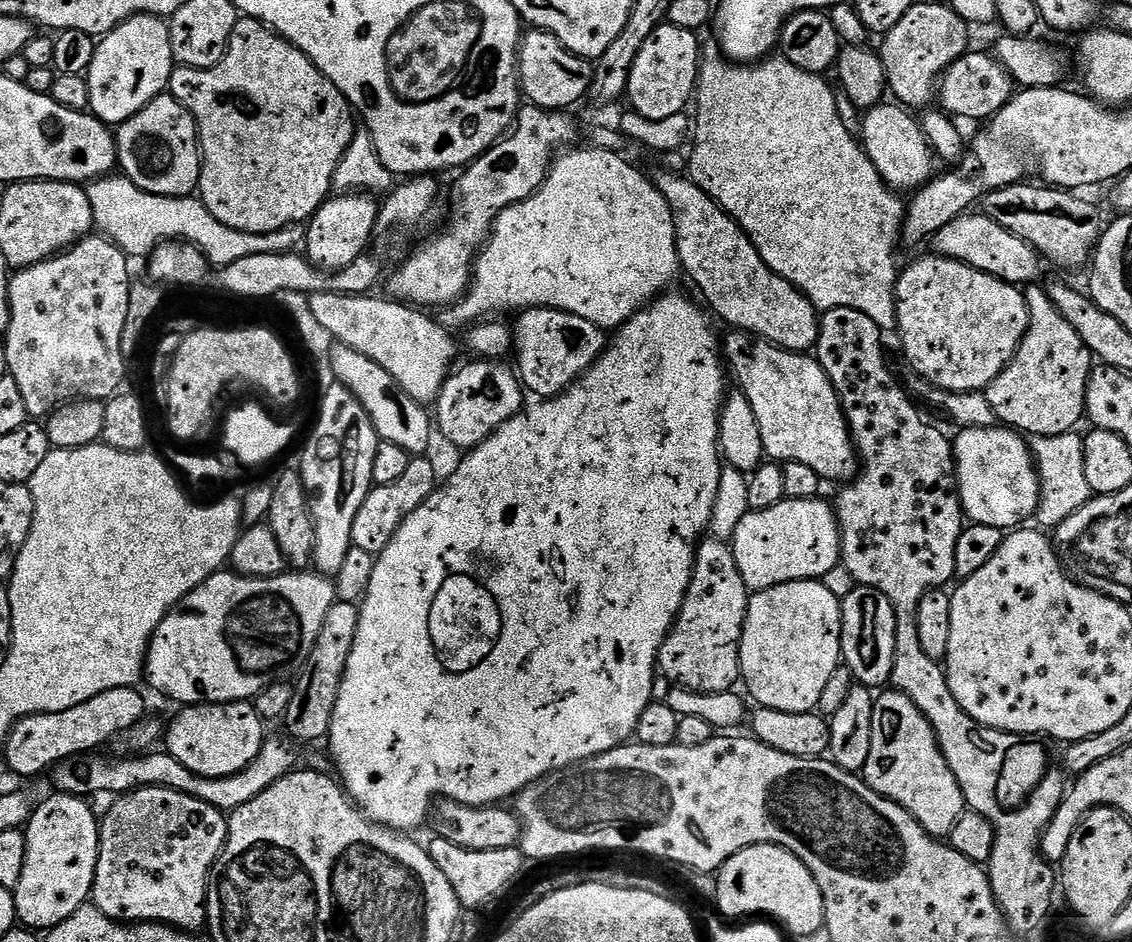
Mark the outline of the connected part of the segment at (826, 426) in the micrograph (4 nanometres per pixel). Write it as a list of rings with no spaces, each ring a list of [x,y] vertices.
[[[732,330],[727,334],[729,336],[723,337],[722,340],[722,352],[731,371],[733,368],[740,379],[739,391],[751,402],[754,418],[758,418],[758,430],[762,430],[765,457],[772,462],[803,462],[805,466],[810,466],[810,470],[817,472],[824,482],[851,481],[858,471],[852,429],[848,426],[848,419],[844,416],[844,407],[840,404],[838,394],[830,378],[822,370],[819,360],[802,352],[788,352],[767,342],[754,342],[753,337],[747,332]]]

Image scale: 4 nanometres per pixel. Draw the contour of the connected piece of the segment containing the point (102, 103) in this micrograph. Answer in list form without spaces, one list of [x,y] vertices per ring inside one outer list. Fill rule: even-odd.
[[[132,16],[124,20],[95,45],[93,60],[86,73],[91,115],[109,126],[124,124],[167,89],[173,67],[170,34],[161,17]]]

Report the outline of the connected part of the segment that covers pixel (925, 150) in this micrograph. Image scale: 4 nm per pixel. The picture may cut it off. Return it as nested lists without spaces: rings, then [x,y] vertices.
[[[881,102],[863,113],[862,147],[889,188],[911,193],[932,179],[934,153],[922,134],[919,119],[899,103],[888,103]]]

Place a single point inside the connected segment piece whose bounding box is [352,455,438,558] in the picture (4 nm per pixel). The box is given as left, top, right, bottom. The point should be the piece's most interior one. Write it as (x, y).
(386, 507)

